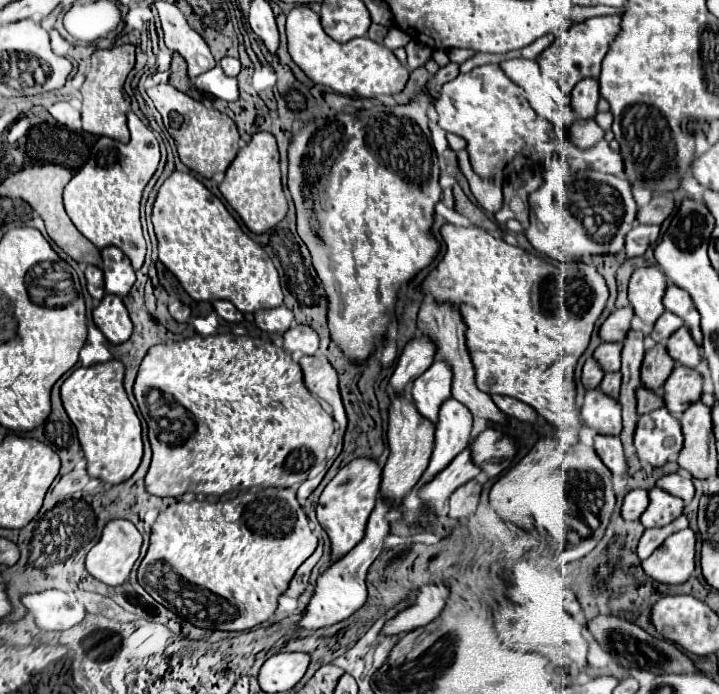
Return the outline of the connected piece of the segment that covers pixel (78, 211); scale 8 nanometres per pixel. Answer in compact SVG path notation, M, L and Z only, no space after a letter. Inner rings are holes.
M128 112L128 128L132 132L128 144L112 138L98 138L90 150L88 162L64 188L64 208L80 234L96 248L116 246L130 258L132 268L140 270L146 256L146 240L140 224L140 198L144 186L158 168L160 146L154 132L144 126L134 112Z

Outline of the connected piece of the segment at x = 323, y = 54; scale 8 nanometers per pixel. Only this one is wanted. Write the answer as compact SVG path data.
M296 6L290 10L290 14L286 16L286 36L288 36L288 52L292 60L304 70L304 74L310 80L350 98L396 94L404 88L410 76L410 72L398 62L394 52L390 52L386 46L366 36L354 38L346 44L332 40L322 30L320 16L308 6Z

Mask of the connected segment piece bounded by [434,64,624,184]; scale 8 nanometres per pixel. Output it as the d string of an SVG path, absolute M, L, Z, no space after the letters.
M498 64L478 66L468 74L458 74L454 80L446 82L434 108L438 112L438 124L446 132L452 132L468 142L466 152L470 156L472 170L480 178L490 178L496 184L524 168L542 170L540 164L550 156L566 160L570 172L598 170L614 176L624 174L622 154L614 152L606 140L600 140L590 148L578 148L566 134L562 140L562 130L550 126L544 118L538 118L530 102L526 102L522 88L516 86Z

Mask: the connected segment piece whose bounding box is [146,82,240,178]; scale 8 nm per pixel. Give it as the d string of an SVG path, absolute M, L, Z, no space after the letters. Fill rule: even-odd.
M168 82L152 86L146 92L152 98L156 110L162 114L164 126L166 126L166 130L170 132L170 136L176 142L180 160L192 172L196 172L196 174L200 174L204 178L212 178L214 174L224 172L230 166L230 162L238 154L240 136L238 136L236 124L226 114L218 112L213 107L206 107L202 102L190 98L188 94L176 90Z

